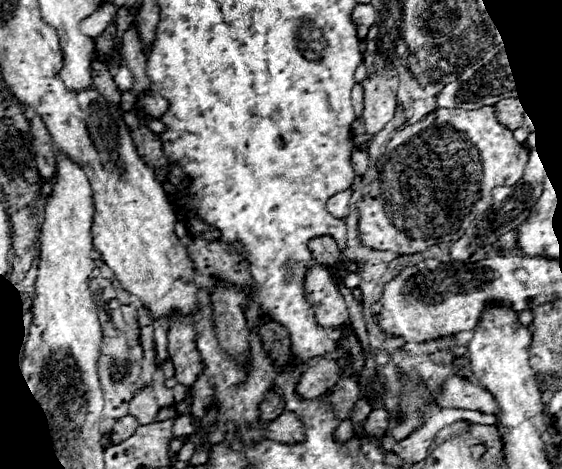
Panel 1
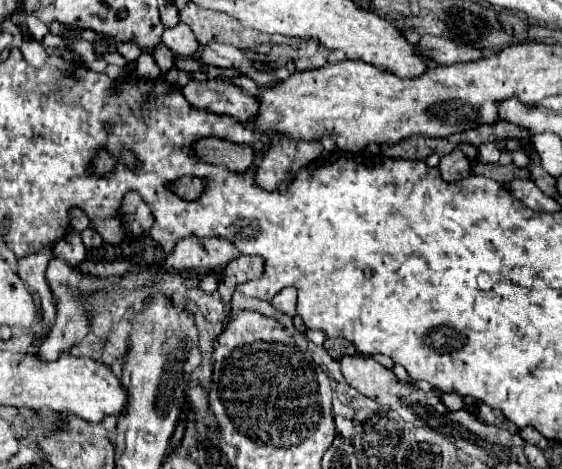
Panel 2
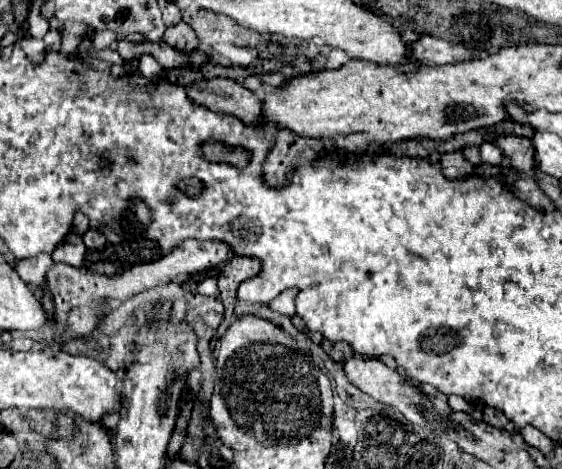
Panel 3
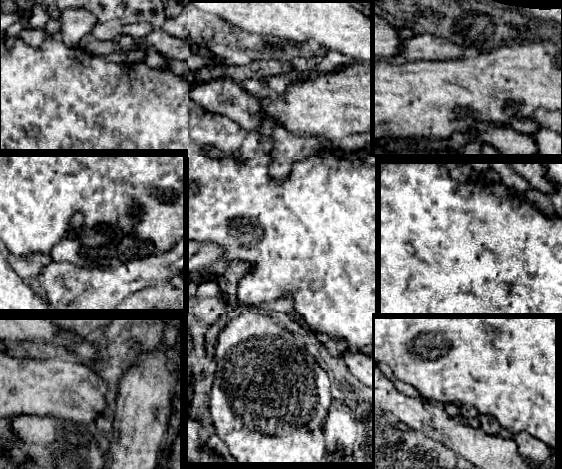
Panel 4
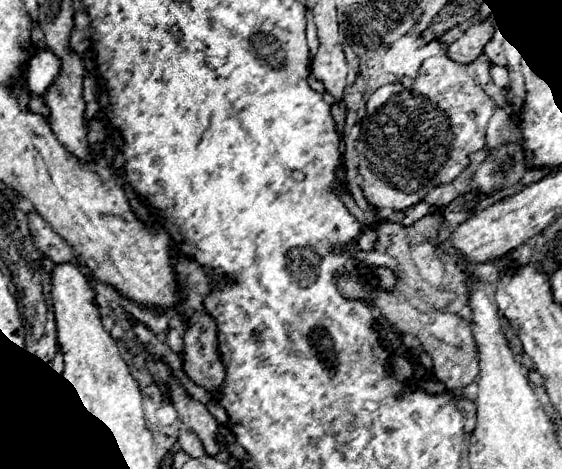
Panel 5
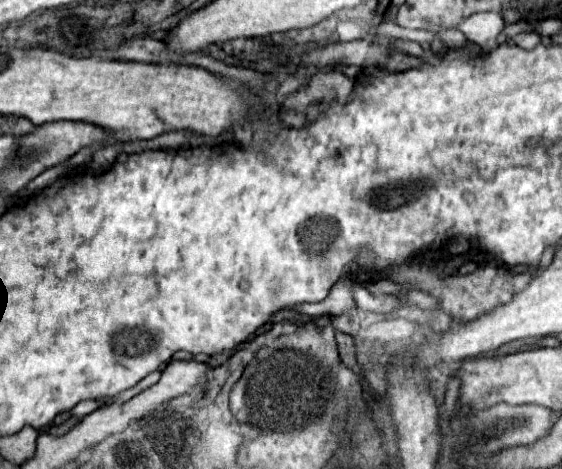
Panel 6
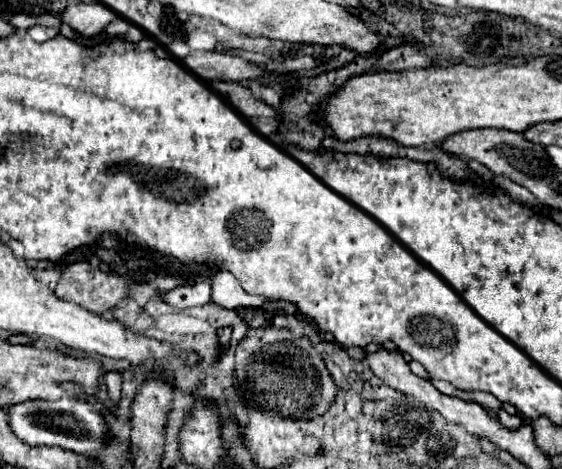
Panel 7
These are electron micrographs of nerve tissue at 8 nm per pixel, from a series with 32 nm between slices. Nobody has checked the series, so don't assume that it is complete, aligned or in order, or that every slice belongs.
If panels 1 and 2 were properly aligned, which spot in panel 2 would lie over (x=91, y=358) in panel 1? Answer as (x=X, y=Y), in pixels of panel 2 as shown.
(x=243, y=11)

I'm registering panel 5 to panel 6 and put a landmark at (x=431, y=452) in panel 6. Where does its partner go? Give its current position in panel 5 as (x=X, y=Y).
(x=545, y=214)

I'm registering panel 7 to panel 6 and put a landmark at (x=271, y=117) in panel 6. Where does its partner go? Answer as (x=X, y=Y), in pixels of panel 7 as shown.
(x=283, y=126)

